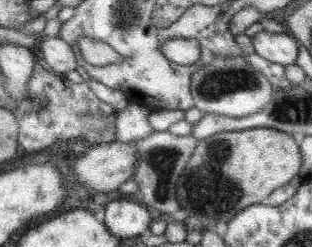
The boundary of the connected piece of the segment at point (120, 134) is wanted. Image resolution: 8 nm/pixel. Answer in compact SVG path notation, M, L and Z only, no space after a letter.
M130 101L127 108L116 115L115 140L129 143L131 140L139 140L153 133L148 124L147 114L149 113L150 111L145 107Z

